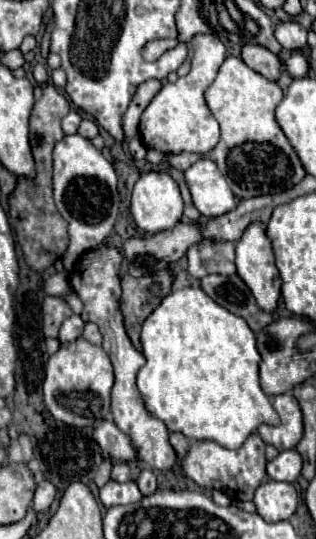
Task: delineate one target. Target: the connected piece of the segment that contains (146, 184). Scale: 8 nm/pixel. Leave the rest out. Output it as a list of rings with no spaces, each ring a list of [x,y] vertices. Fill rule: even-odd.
[[[162,171],[140,175],[132,191],[130,213],[138,229],[158,233],[176,225],[182,217],[184,201],[178,183]]]

